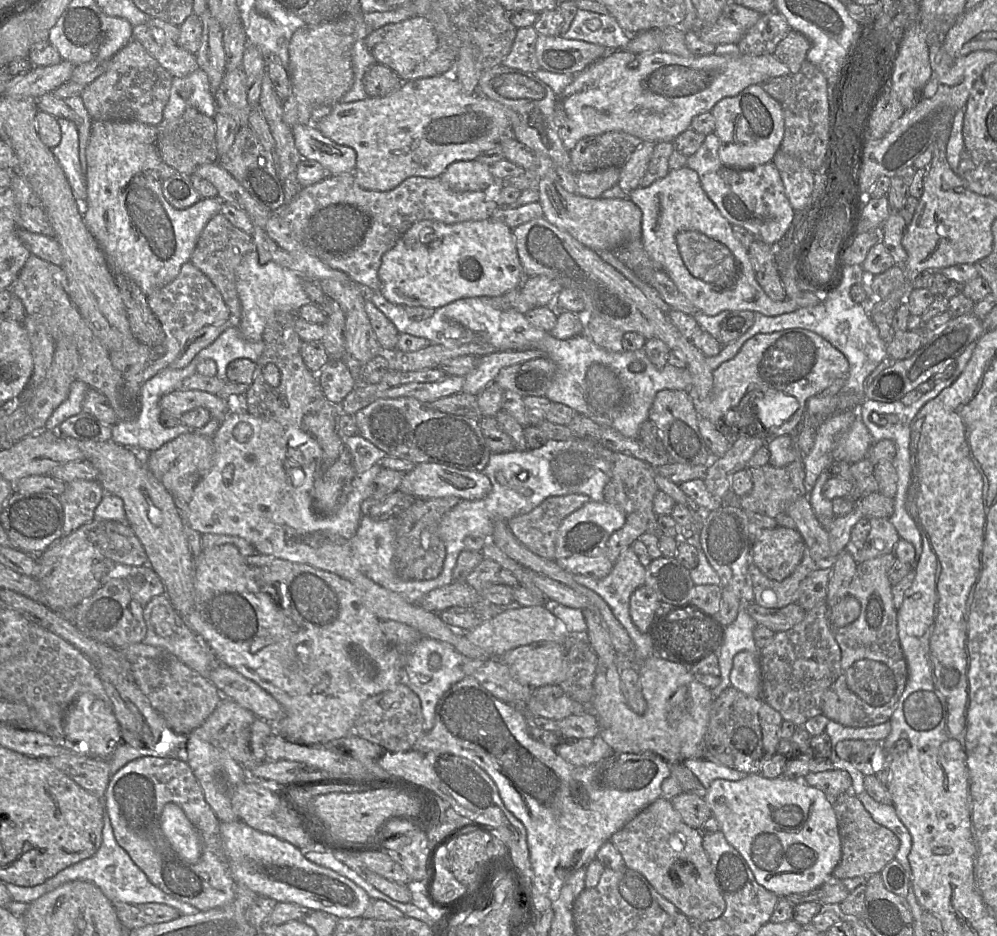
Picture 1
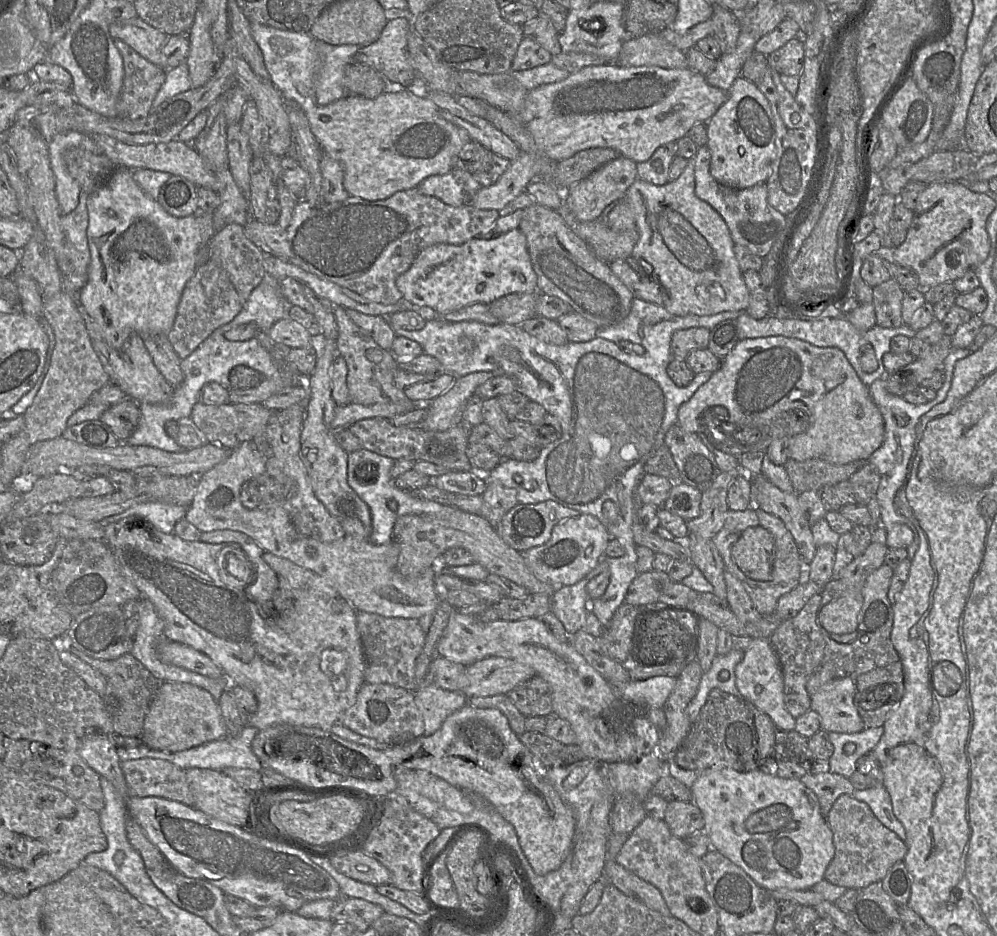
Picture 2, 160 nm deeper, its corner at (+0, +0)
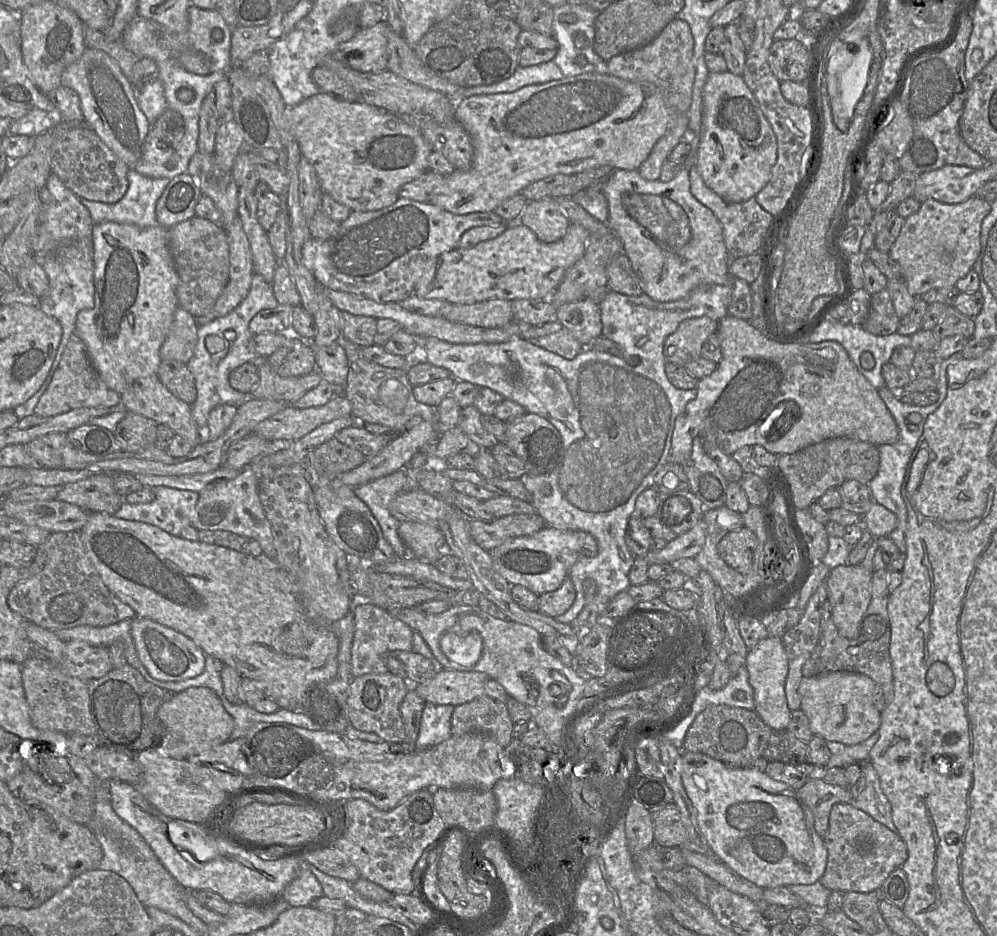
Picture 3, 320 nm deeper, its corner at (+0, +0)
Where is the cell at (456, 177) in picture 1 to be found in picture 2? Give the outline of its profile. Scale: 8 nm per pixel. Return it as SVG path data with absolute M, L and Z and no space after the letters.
M454 168L446 174L426 178L417 188L424 195L436 197L447 205L459 207L470 204L481 186L473 174Z

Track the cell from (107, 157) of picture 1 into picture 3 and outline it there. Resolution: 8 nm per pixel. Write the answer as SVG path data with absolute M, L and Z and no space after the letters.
M116 222L93 226L94 306L78 312L74 333L83 341L101 379L118 394L122 394L137 379L157 375L161 362L160 348L179 307L176 295L178 274L169 249L168 230L163 226L140 227Z

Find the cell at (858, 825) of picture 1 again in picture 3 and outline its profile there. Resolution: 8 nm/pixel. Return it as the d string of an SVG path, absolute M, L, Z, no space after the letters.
M851 803L832 806L828 831L823 838L828 858L825 872L819 881L832 891L878 891L887 877L907 860L907 847L900 835Z

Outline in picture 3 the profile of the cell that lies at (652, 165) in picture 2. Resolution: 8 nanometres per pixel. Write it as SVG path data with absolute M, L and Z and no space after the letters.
M678 18L671 20L666 27L647 45L635 50L623 52L607 61L609 75L632 82L650 82L658 86L666 104L677 112L676 123L655 144L648 158L638 171L642 178L657 181L663 164L671 151L680 143L680 138L689 126L689 109L695 78L693 64L694 40L687 22Z

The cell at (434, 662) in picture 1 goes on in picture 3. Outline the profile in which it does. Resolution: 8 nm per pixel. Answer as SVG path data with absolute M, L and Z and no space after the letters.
M425 703L416 749L425 750L451 736L451 717L455 706Z

